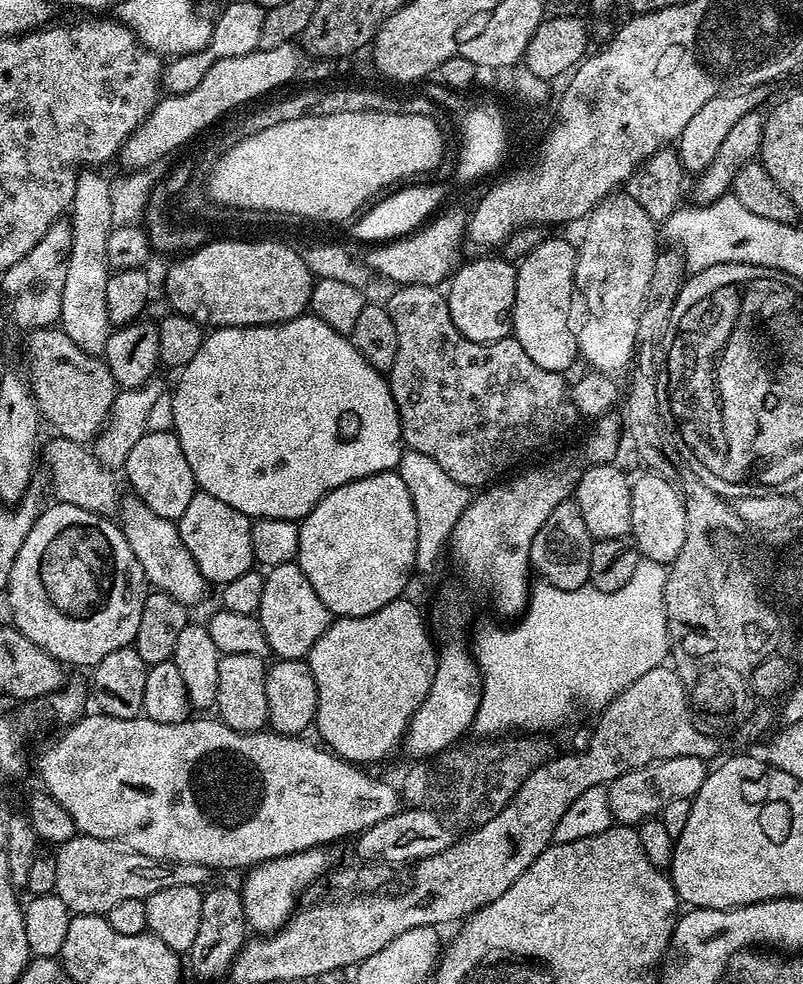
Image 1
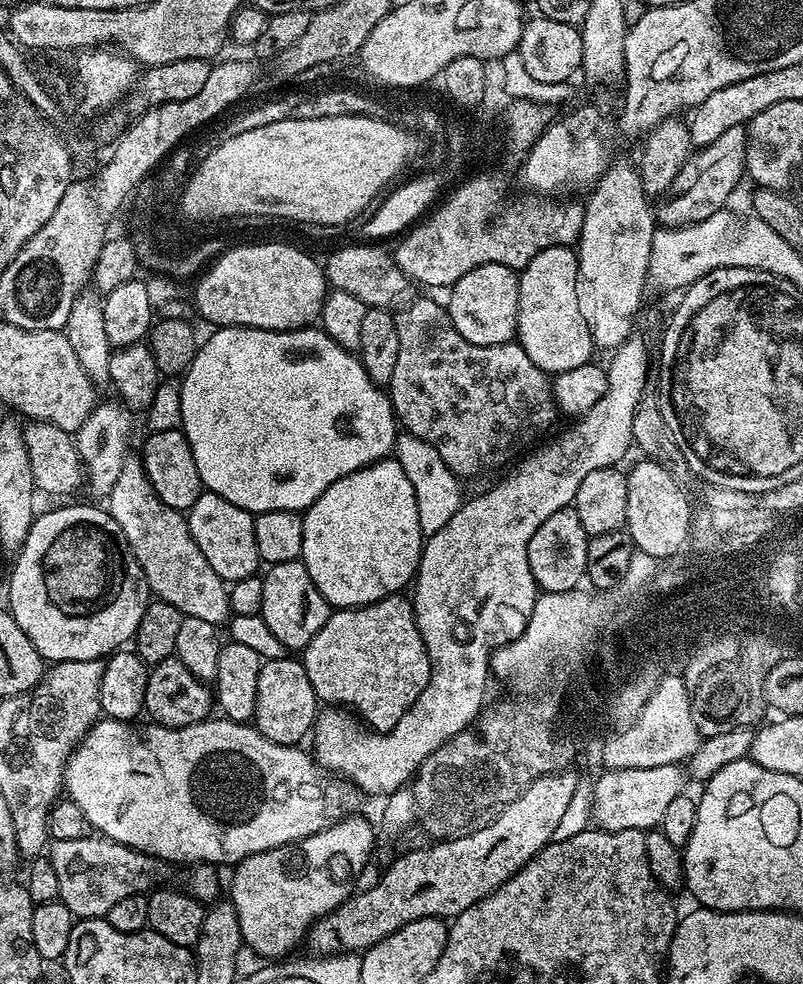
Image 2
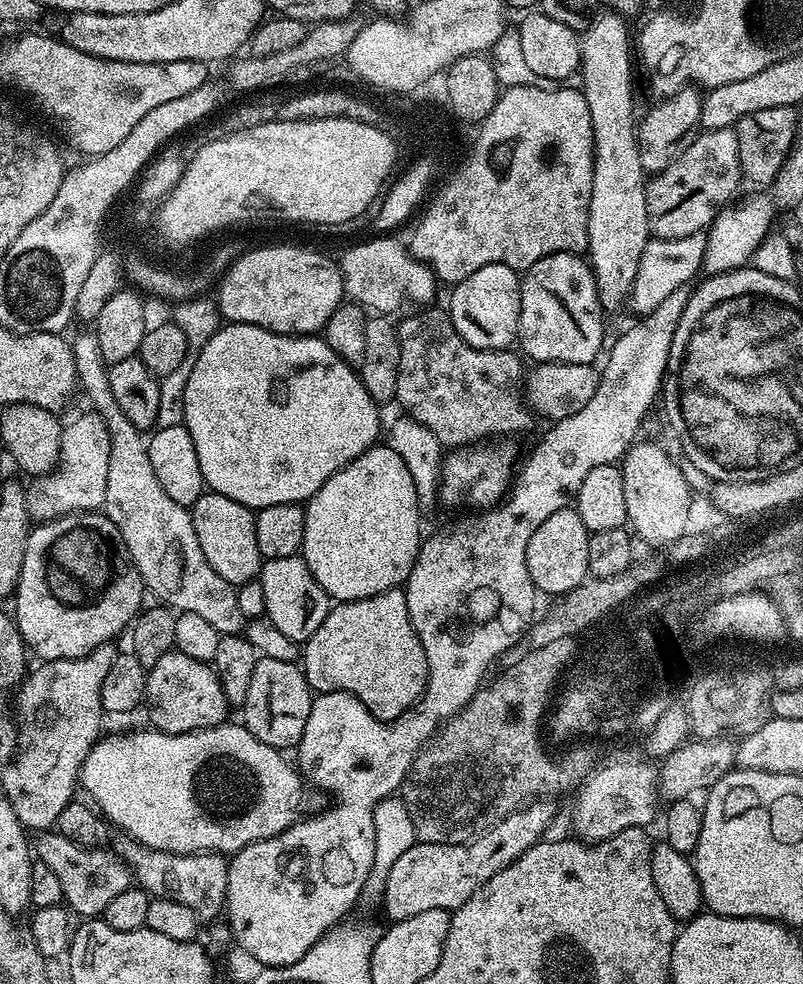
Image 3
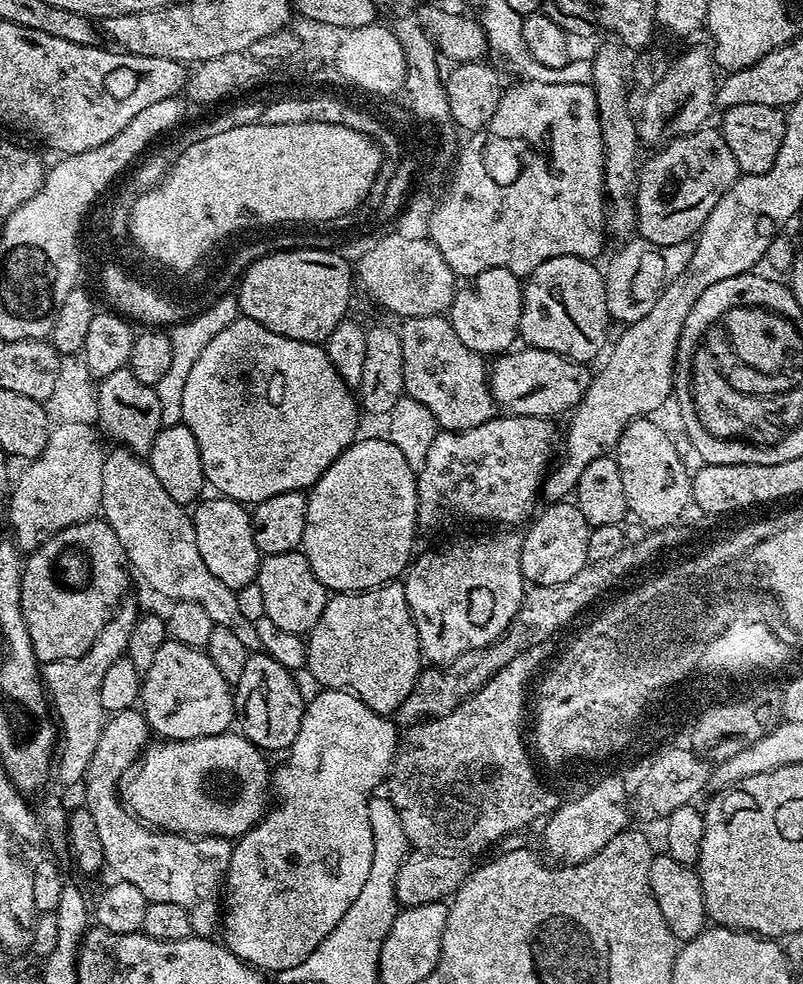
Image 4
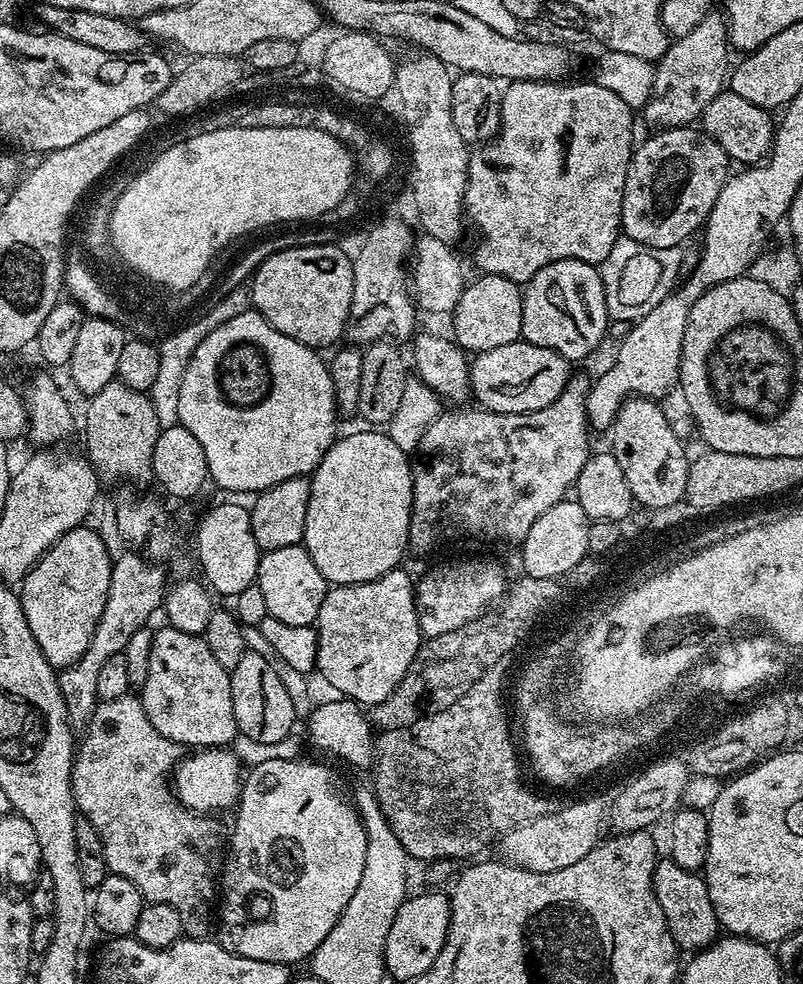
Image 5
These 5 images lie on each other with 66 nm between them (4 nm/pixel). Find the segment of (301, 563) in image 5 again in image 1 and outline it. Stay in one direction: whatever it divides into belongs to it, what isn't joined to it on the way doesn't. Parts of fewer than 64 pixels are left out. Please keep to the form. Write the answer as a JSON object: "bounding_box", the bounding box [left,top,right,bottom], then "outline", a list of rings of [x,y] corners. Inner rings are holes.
{"bounding_box":[258,563,328,660],"outline":[[[299,563],[283,564],[267,569],[262,586],[262,606],[258,613],[262,630],[266,634],[268,651],[281,660],[302,660],[328,629],[328,607],[314,594],[310,578],[302,574]]]}

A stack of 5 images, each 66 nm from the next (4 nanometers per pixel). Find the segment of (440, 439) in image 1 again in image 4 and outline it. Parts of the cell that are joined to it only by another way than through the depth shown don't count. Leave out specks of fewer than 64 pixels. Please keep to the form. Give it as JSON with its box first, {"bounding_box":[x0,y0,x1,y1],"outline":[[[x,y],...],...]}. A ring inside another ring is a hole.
{"bounding_box":[398,315,498,432],"outline":[[[447,315],[410,317],[399,325],[398,331],[402,342],[404,395],[414,398],[414,402],[422,402],[422,406],[430,410],[430,414],[436,419],[437,429],[445,432],[470,430],[497,415],[498,405],[488,388],[489,369],[486,367],[485,357],[470,350],[470,346],[466,346],[462,338],[454,334],[451,319]]]}

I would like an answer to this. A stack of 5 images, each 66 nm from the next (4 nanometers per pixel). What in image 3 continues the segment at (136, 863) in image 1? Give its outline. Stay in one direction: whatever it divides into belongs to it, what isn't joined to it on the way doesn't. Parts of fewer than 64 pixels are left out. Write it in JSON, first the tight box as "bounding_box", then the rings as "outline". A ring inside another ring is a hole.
{"bounding_box":[34,830,134,918],"outline":[[[49,830],[35,841],[34,852],[39,860],[46,862],[50,870],[54,870],[55,876],[60,879],[64,904],[73,913],[76,912],[80,918],[100,918],[103,917],[106,906],[117,894],[122,894],[122,890],[133,887],[134,877],[128,871],[128,865],[116,855],[115,851],[103,852],[103,847],[83,848],[70,838],[61,836],[59,831]]]}

